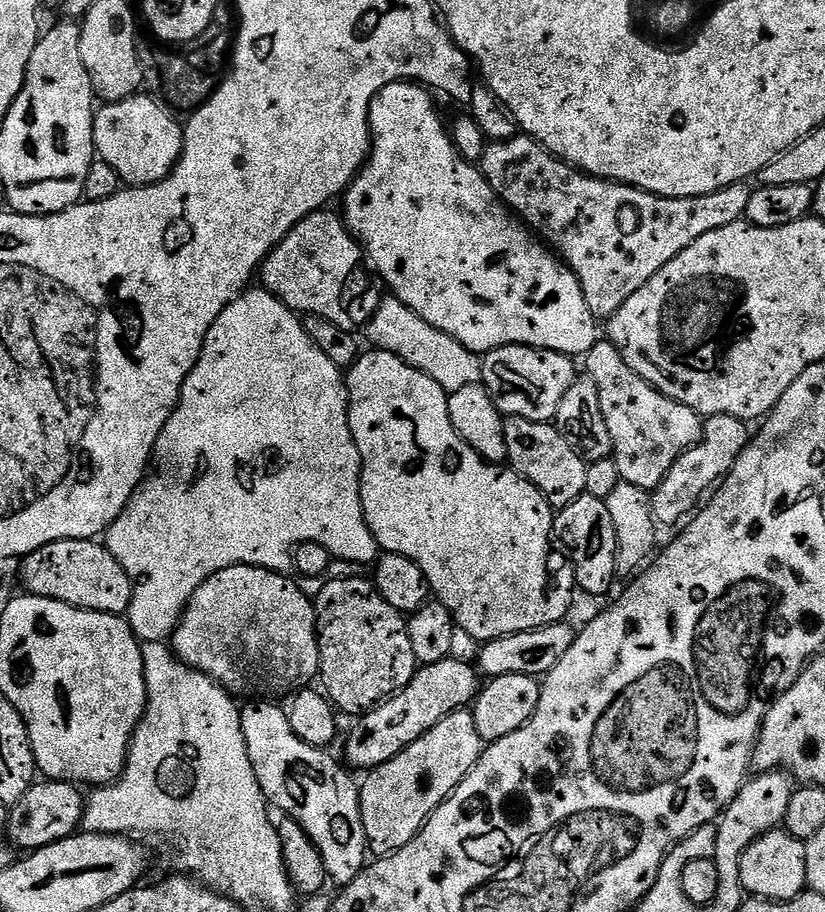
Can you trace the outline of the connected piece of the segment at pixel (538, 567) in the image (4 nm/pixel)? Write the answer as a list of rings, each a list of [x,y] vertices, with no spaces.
[[[368,350],[360,355],[352,363],[346,372],[348,386],[348,417],[350,418],[350,430],[354,434],[354,442],[358,446],[360,455],[360,497],[362,498],[362,510],[370,530],[374,534],[376,543],[385,553],[393,552],[399,556],[410,558],[410,562],[417,564],[426,578],[431,595],[446,610],[450,610],[452,619],[455,620],[457,629],[468,636],[473,636],[479,642],[487,642],[494,638],[502,638],[506,634],[525,632],[535,628],[545,628],[551,624],[561,623],[572,604],[572,596],[564,588],[555,588],[552,585],[552,576],[548,573],[548,555],[554,549],[554,537],[552,534],[552,522],[554,510],[546,502],[546,498],[530,481],[522,478],[511,467],[492,464],[489,460],[483,460],[471,446],[462,439],[454,430],[454,422],[450,422],[450,410],[448,409],[449,393],[434,382],[426,374],[414,370],[402,358],[398,358],[389,352]]]

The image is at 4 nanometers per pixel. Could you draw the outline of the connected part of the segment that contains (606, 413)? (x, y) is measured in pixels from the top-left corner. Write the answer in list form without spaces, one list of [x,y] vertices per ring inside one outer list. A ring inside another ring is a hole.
[[[607,338],[597,339],[595,346],[586,354],[587,360],[586,375],[592,379],[594,386],[598,386],[598,402],[602,402],[602,418],[606,418],[606,430],[610,430],[611,459],[616,461],[621,481],[645,490],[655,490],[662,482],[662,478],[666,478],[670,466],[678,462],[680,455],[700,441],[701,416],[690,410],[690,406],[663,396],[656,387],[647,384],[638,374],[634,374],[634,370],[626,366],[622,354],[618,354],[618,350]]]

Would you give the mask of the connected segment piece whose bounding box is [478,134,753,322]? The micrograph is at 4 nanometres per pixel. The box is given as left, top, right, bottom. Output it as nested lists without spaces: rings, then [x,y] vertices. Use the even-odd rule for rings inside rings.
[[[523,134],[509,140],[491,141],[478,167],[497,196],[541,241],[551,245],[559,259],[571,268],[582,286],[590,314],[600,322],[614,315],[622,302],[634,294],[634,290],[642,290],[642,286],[646,286],[646,282],[650,282],[650,278],[654,278],[654,274],[658,274],[666,262],[682,254],[686,246],[698,242],[702,234],[710,234],[710,230],[722,230],[722,226],[744,220],[753,193],[751,187],[747,188],[747,183],[741,182],[726,186],[714,194],[669,200],[666,196],[656,196],[653,192],[644,192],[629,184],[600,180],[581,172],[565,160],[559,160],[553,152],[546,151],[531,136]]]

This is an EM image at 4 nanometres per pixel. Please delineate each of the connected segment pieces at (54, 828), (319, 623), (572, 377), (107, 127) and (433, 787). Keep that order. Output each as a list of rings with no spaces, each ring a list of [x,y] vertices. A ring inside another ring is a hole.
[[[44,778],[32,783],[26,794],[22,794],[22,798],[18,798],[18,802],[11,805],[8,813],[8,839],[13,849],[45,848],[67,836],[75,836],[84,823],[86,796],[80,792],[83,791],[67,780]]]
[[[348,576],[345,580],[332,580],[317,596],[316,605],[316,637],[320,647],[320,674],[324,680],[323,691],[328,700],[342,713],[359,718],[365,712],[376,707],[396,692],[400,692],[414,678],[418,661],[414,654],[414,646],[410,646],[408,621],[405,613],[394,610],[382,594],[378,594],[375,583],[371,579],[363,580],[360,576]]]
[[[511,344],[487,353],[483,361],[482,383],[505,418],[530,418],[530,422],[543,424],[555,421],[558,406],[562,406],[562,398],[566,398],[566,390],[570,390],[570,386],[578,379],[577,361],[573,357],[545,348]]]
[[[137,94],[125,100],[105,103],[104,109],[101,107],[94,118],[96,155],[114,166],[121,181],[128,186],[157,184],[159,180],[165,180],[176,168],[184,149],[181,121],[176,121],[163,103],[160,105],[144,95]]]
[[[461,710],[450,714],[442,722],[438,722],[438,726],[431,728],[426,734],[422,734],[422,738],[418,738],[418,742],[414,742],[410,746],[403,748],[398,755],[394,758],[390,758],[390,762],[386,762],[382,766],[371,769],[367,773],[368,776],[365,780],[362,780],[360,784],[360,805],[362,806],[362,826],[366,830],[366,838],[368,839],[369,849],[377,857],[390,856],[392,853],[397,852],[402,846],[406,846],[412,841],[412,839],[424,828],[424,824],[429,818],[438,810],[438,806],[444,803],[449,796],[455,792],[456,787],[464,781],[466,774],[470,774],[470,770],[477,764],[480,760],[480,754],[482,751],[482,741],[478,730],[474,726],[474,718],[472,717],[471,711]]]

